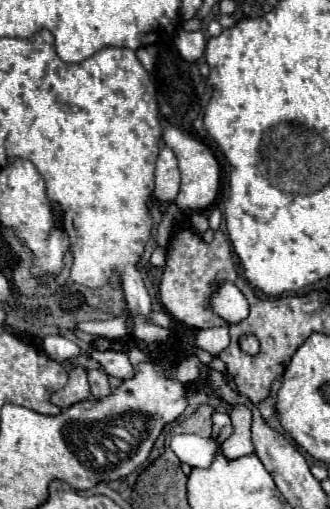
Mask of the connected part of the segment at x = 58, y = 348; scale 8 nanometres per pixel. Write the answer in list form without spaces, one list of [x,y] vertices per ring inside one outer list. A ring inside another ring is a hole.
[[[58,335],[46,337],[46,339],[42,341],[42,349],[44,349],[44,353],[46,353],[50,359],[54,359],[54,361],[58,361],[58,363],[64,363],[64,361],[68,361],[70,357],[80,355],[80,349],[78,349],[76,343],[72,343],[72,341],[66,339],[66,337],[58,337]]]

